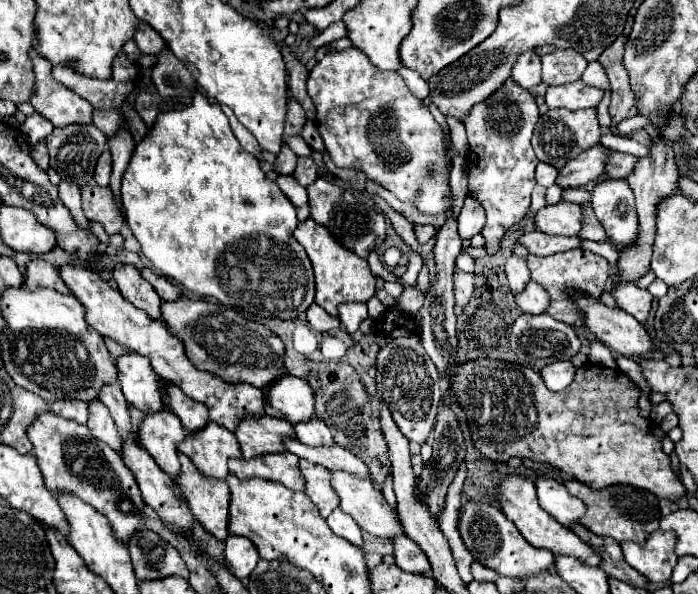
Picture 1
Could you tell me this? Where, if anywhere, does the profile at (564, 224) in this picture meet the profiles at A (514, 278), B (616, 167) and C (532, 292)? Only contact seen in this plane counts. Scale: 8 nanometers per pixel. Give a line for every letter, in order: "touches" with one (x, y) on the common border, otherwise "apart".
A: apart
B: apart
C: apart

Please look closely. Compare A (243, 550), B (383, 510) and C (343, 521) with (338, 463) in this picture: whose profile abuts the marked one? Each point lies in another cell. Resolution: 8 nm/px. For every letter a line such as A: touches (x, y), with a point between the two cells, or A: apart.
A: apart
B: touches (353, 475)
C: apart

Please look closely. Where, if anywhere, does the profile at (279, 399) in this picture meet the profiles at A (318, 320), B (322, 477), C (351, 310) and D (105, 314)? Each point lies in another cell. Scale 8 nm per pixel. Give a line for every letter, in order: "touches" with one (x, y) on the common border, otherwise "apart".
A: apart
B: apart
C: apart
D: touches (266, 401)

